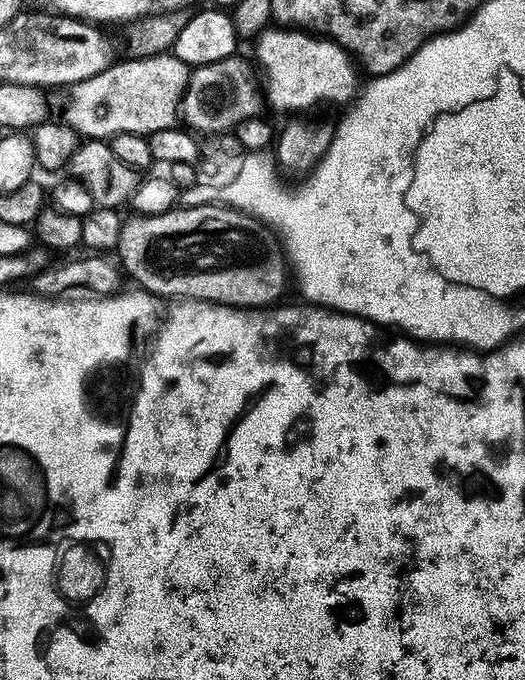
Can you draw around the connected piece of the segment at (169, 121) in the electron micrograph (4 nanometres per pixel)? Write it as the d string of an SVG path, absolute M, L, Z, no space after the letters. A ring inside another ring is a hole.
M171 54L141 55L136 59L113 62L94 78L71 85L72 97L62 116L63 123L84 138L111 138L119 132L147 134L177 127L189 65Z

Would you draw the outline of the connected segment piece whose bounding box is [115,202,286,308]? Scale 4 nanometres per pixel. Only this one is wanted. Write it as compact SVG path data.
M196 202L191 205L192 214L186 214L186 206L175 206L169 209L168 212L164 213L154 213L152 215L141 215L132 214L132 217L127 217L124 220L124 225L122 226L122 234L118 238L116 243L115 251L120 252L120 260L118 259L118 264L125 273L128 272L137 280L139 287L145 292L152 292L155 296L163 296L165 298L183 298L186 300L209 300L212 304L230 304L234 308L263 308L265 306L272 306L277 303L276 300L280 295L283 294L284 288L284 278L286 278L286 268L278 268L278 266L266 266L266 268L258 268L254 272L246 270L246 272L220 272L220 274L214 274L214 276L198 276L198 278L174 278L174 274L168 274L154 266L148 264L148 258L144 258L144 246L154 246L154 240L158 236L164 236L168 232L178 232L178 230L186 230L186 224L190 228L192 220L200 218L200 210L202 210L202 202Z

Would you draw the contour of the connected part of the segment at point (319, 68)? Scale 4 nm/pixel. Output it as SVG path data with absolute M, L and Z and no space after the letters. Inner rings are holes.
M272 26L260 33L255 44L263 79L268 79L266 100L271 107L273 104L276 108L289 108L296 114L299 108L310 108L319 100L347 105L357 95L354 61L333 40L307 30Z

